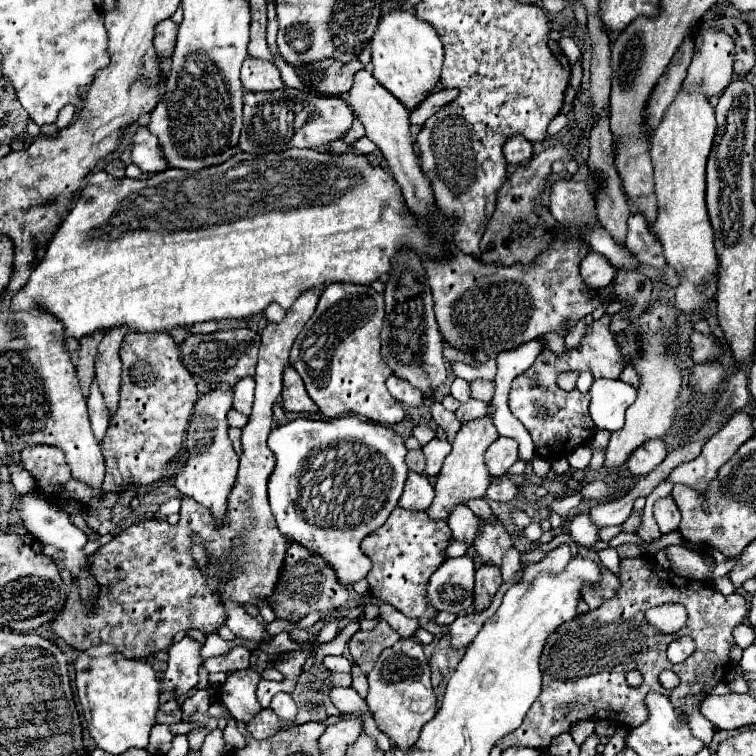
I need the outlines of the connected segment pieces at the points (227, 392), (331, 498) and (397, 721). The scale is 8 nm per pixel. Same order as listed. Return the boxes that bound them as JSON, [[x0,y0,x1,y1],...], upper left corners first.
[[176,384,238,522],[268,416,408,586],[366,638,438,750]]

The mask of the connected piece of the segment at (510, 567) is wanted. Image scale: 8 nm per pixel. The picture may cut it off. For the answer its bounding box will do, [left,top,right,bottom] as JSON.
[502,548,520,582]

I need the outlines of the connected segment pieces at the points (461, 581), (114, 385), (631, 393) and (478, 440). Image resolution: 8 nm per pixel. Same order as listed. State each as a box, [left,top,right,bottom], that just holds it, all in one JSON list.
[[428,558,474,614],[96,326,128,416],[590,380,636,432],[426,404,500,520]]

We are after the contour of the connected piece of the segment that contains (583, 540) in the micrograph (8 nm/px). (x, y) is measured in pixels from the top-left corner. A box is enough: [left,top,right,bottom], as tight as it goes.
[566,510,600,550]

